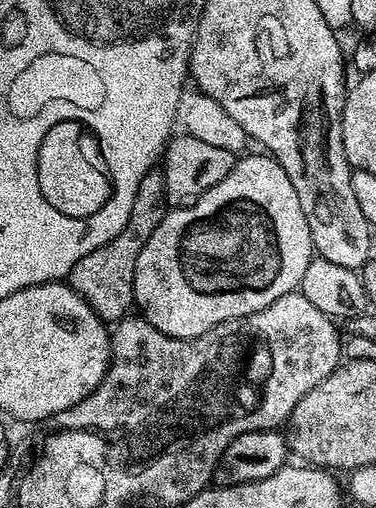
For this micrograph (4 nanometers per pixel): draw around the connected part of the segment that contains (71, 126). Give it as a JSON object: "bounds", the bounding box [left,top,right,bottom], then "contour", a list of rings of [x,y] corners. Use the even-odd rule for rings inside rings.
{"bounds":[36,120,106,215],"contour":[[[57,120],[48,129],[50,131],[36,145],[36,165],[39,165],[39,175],[49,186],[50,203],[70,215],[97,213],[106,197],[106,183],[100,177],[102,169],[94,159],[97,142],[92,140],[86,126],[74,121]]]}

